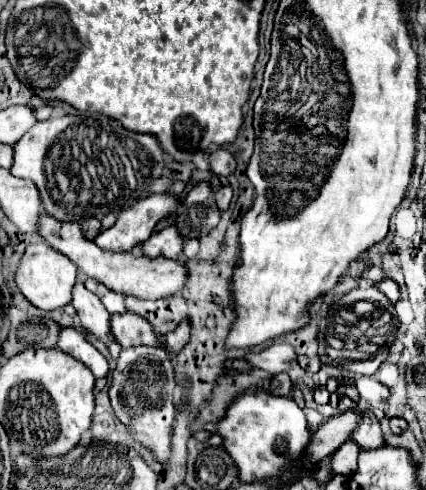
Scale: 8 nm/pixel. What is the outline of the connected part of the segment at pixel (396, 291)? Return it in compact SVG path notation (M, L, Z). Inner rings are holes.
M385 278L383 282L379 282L377 284L377 288L395 304L397 300L401 300L401 288L399 288L399 284L397 282L393 282L391 278Z

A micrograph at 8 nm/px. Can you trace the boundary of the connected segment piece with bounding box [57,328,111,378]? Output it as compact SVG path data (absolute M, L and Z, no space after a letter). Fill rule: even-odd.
M63 328L57 348L83 362L95 374L95 378L105 378L111 372L107 358L95 346L91 346L85 336L75 328Z

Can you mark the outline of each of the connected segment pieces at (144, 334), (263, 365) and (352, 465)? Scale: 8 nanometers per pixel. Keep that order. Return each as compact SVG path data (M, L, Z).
M123 312L113 314L113 336L123 348L133 348L141 344L159 344L159 336L155 334L151 322L139 314Z
M273 344L271 348L259 352L259 354L249 354L247 358L255 368L267 370L269 374L279 374L287 372L293 362L297 362L297 352L289 344Z
M347 440L333 456L331 456L331 468L335 474L353 474L357 470L357 458L361 448L353 444L353 440Z

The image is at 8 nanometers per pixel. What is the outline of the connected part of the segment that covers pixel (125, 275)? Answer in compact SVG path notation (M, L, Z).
M49 214L41 216L41 236L57 252L63 252L69 260L73 260L85 276L105 284L107 288L113 288L115 292L121 292L121 294L133 294L133 296L145 298L145 300L165 300L165 298L171 298L177 292L181 292L189 280L189 272L187 272L185 264L179 264L177 260L169 260L165 256L147 258L147 256L133 256L129 252L99 250L95 246L95 242L91 242L83 236L81 226L77 222L61 222Z

